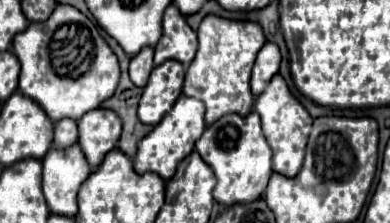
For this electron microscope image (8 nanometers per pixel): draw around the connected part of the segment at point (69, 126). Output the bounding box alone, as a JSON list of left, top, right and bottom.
[52,119,78,149]

